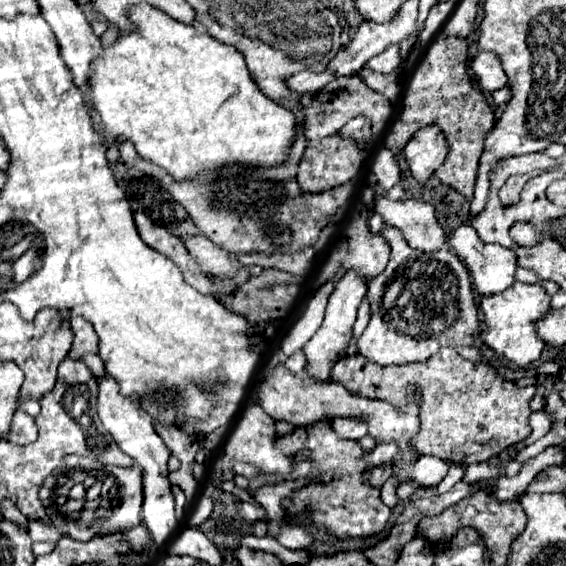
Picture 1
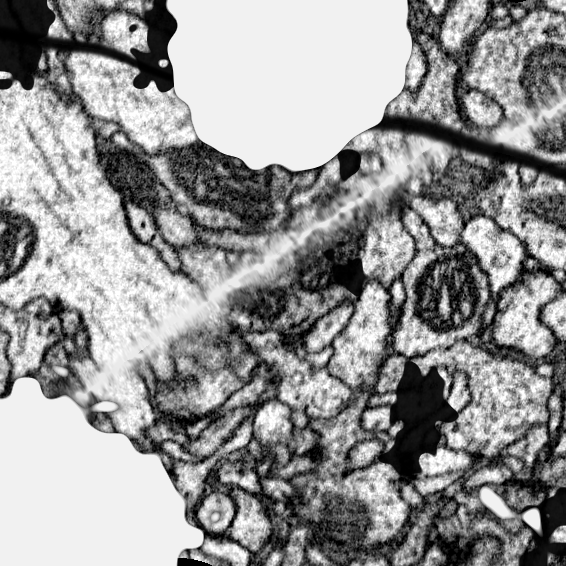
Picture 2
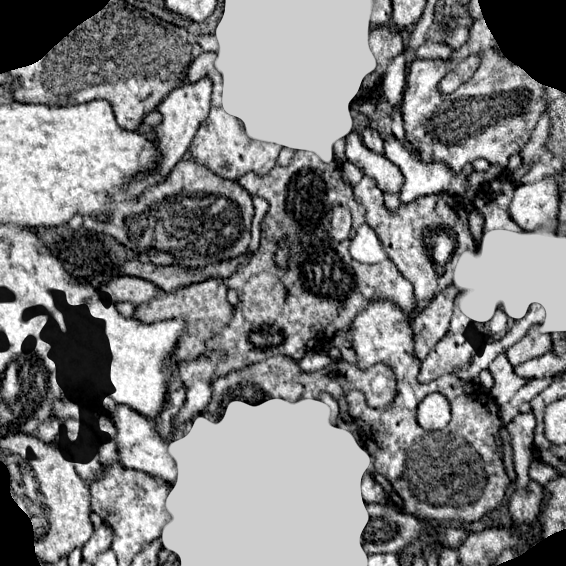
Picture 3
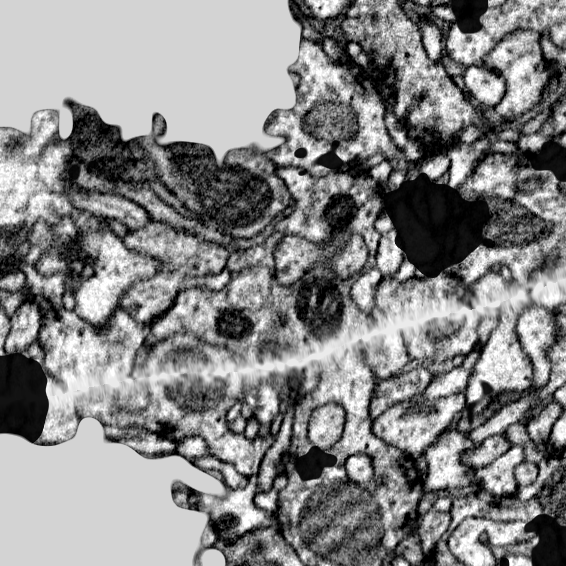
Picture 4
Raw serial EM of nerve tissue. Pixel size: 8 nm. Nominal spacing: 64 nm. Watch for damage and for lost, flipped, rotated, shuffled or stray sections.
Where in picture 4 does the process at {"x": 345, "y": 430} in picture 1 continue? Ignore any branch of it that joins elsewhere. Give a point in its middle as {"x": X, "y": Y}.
{"x": 412, "y": 426}

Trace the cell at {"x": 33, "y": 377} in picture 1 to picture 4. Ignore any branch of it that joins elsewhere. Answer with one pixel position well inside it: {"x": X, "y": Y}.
{"x": 25, "y": 328}

